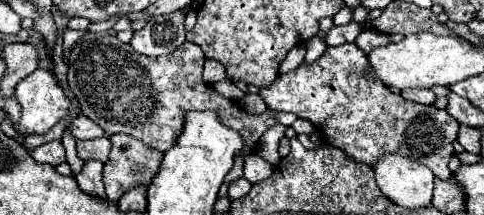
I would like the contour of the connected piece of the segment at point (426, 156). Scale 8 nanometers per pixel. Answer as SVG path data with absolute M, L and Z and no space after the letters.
M354 43L328 47L326 53L318 61L310 63L308 67L300 65L298 69L294 69L290 73L278 75L270 87L260 89L260 95L270 109L290 111L290 113L298 115L300 119L308 119L316 127L316 131L320 133L320 137L326 145L342 149L354 161L364 161L366 165L374 167L384 155L398 153L402 157L416 159L418 163L426 165L438 179L448 181L452 177L452 171L448 169L448 161L454 153L452 143L458 135L458 123L444 109L436 109L434 105L412 103L412 101L404 99L402 95L392 93L388 87L384 87L380 83L380 79L368 77L370 75L368 65L370 65L370 61L368 61L366 53L362 49L358 49Z

